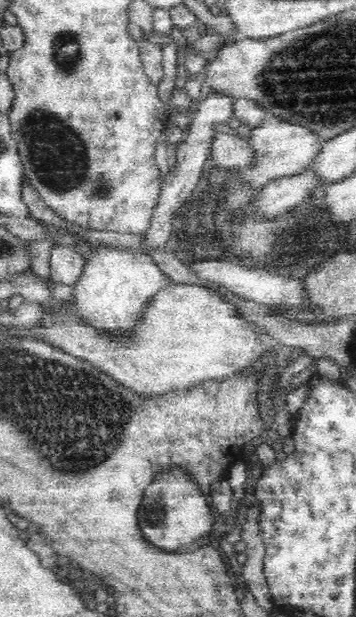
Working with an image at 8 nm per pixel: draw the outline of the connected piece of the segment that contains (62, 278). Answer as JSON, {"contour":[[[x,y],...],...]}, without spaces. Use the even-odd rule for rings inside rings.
{"contour":[[[54,245],[51,250],[49,265],[51,277],[58,283],[72,287],[84,269],[84,258],[82,258],[81,250],[61,245]]]}

